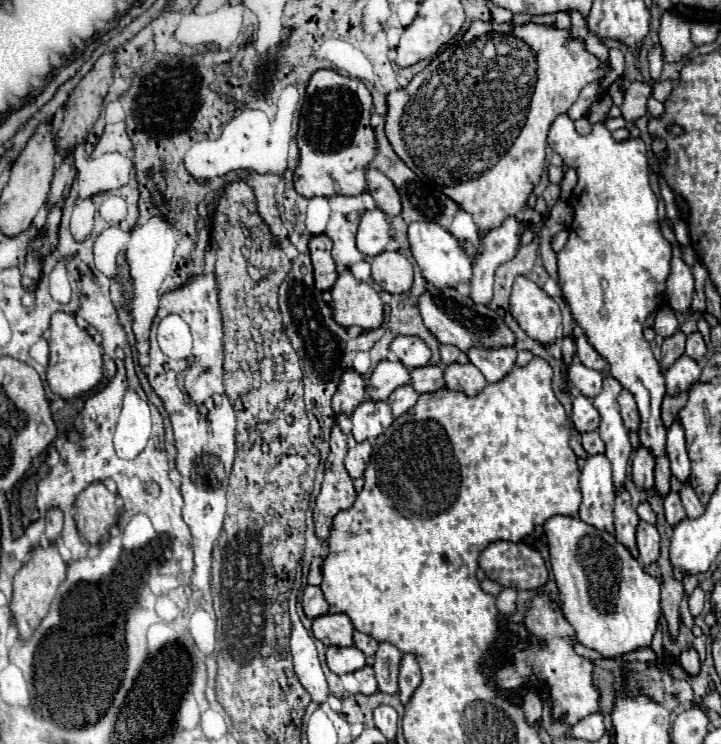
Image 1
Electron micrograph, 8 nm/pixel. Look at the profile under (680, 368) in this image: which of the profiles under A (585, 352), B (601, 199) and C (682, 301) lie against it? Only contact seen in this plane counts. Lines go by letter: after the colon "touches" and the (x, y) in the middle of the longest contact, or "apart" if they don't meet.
A: apart
B: touches (665, 383)
C: apart

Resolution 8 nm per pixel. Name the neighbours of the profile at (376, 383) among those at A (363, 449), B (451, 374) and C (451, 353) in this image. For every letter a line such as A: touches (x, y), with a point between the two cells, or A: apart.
A: apart
B: apart
C: apart

